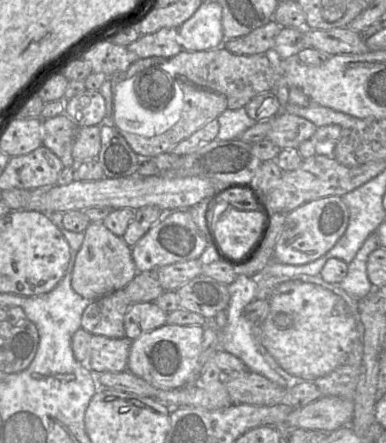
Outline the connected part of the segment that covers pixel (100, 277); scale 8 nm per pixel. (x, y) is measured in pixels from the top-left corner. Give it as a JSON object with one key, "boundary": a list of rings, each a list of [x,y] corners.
{"boundary":[[[90,222],[84,231],[84,240],[75,259],[72,272],[72,288],[80,296],[91,301],[119,289],[124,289],[137,275],[131,247],[112,233],[103,222]]]}

